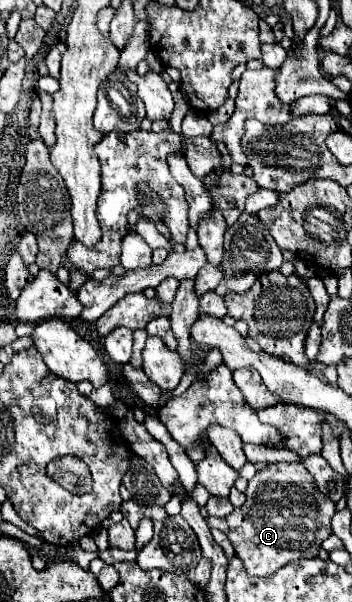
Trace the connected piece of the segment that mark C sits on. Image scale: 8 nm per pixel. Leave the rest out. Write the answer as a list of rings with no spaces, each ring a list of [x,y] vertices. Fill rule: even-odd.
[[[301,462],[269,464],[265,470],[257,472],[253,480],[249,480],[245,496],[245,504],[227,516],[227,524],[231,528],[227,538],[243,560],[249,576],[271,576],[291,560],[317,556],[321,542],[331,534],[331,516],[335,514],[335,504],[315,488],[311,474],[307,468],[303,468]]]

